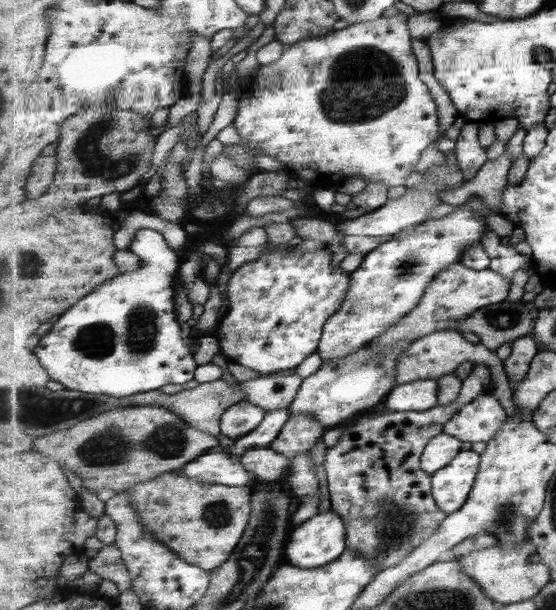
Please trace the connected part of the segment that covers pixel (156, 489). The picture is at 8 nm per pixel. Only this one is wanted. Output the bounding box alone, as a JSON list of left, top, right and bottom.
[123,471,252,573]

